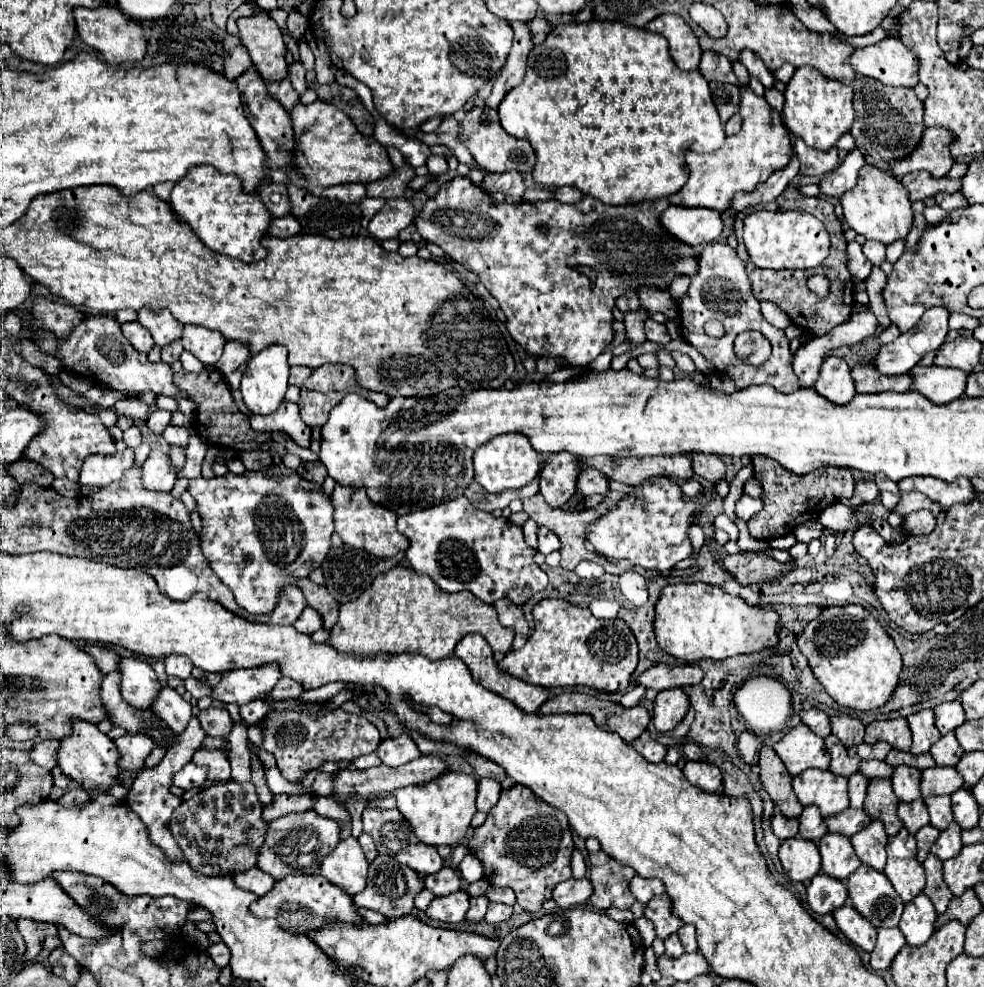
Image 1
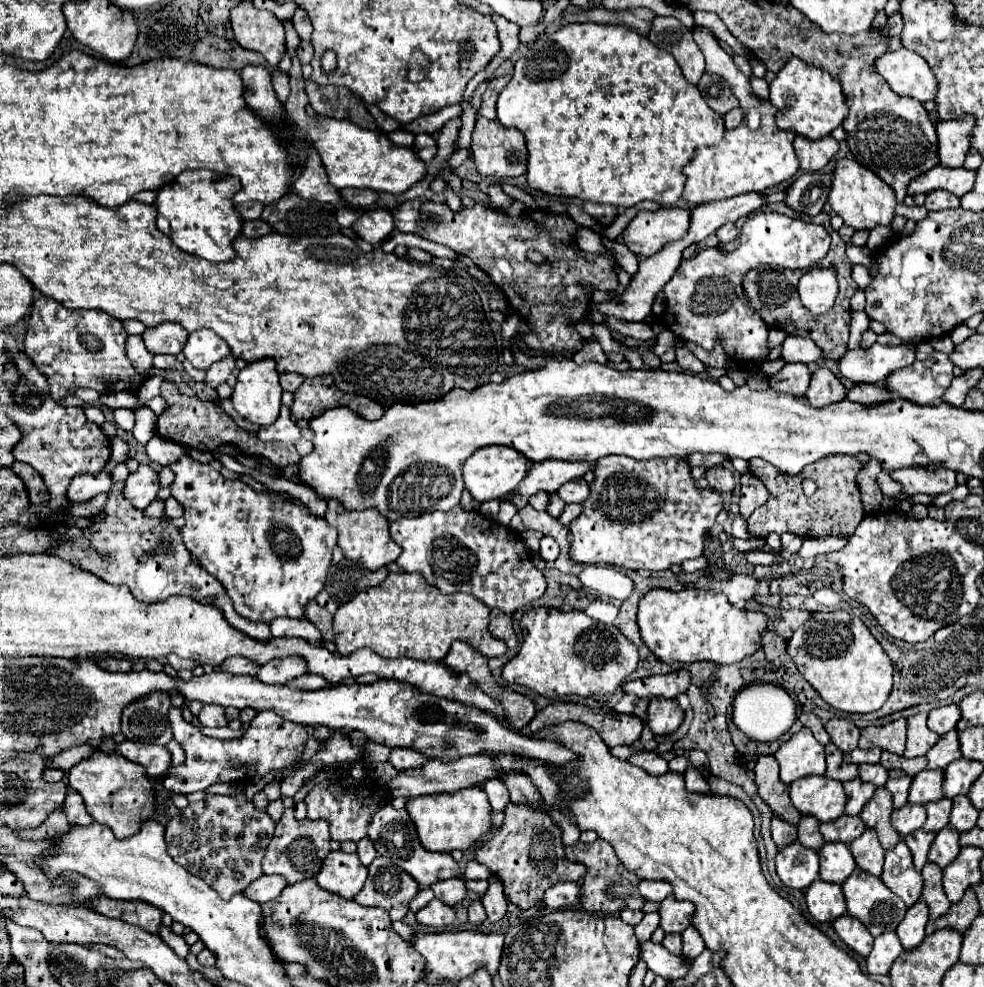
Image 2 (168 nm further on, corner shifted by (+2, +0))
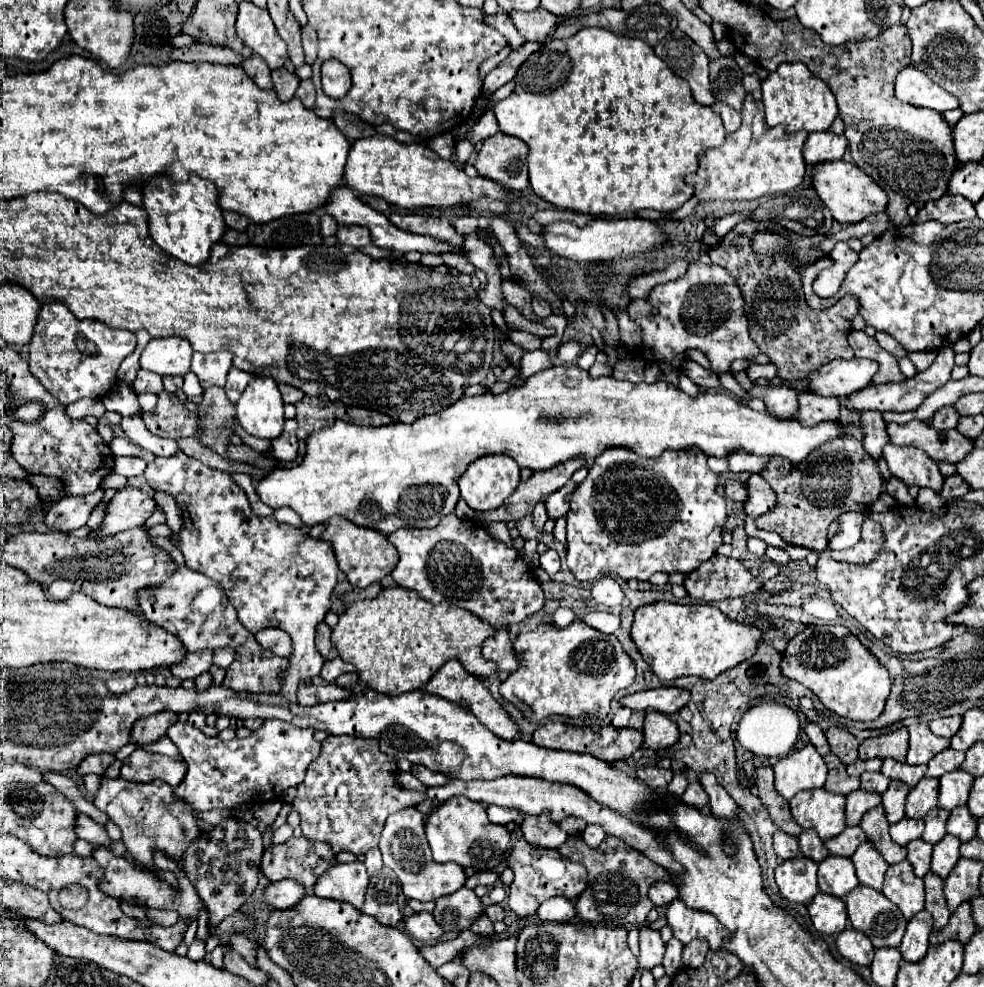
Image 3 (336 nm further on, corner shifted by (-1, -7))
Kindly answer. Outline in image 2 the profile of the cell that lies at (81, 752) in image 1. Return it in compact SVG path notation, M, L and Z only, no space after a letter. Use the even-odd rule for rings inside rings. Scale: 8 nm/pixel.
M93 753L91 759L81 761L69 771L69 785L83 797L89 815L95 821L101 821L113 829L115 837L131 837L141 829L141 821L153 819L157 811L155 801L155 785L151 777L147 777L145 767L131 763L123 757L107 755L107 753Z

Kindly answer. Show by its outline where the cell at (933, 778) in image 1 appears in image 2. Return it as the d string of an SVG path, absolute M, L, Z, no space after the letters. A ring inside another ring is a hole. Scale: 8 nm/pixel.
M925 769L913 777L913 783L909 789L909 803L925 805L929 801L937 801L943 797L941 787L943 787L943 771Z

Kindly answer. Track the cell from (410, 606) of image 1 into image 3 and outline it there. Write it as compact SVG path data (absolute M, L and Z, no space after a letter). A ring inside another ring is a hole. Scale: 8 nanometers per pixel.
M396 586L384 588L372 600L350 604L332 630L332 646L344 662L358 668L360 680L370 688L398 696L424 688L450 658L458 658L468 672L480 678L494 676L496 662L482 656L482 642L492 634L494 628L476 614L450 604L432 604L416 592Z

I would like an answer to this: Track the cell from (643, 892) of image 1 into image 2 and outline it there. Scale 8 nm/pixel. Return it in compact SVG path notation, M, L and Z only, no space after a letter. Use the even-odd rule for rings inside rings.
M643 879L639 883L639 891L647 901L663 901L665 897L669 897L673 893L673 887L667 881L651 881L651 879Z

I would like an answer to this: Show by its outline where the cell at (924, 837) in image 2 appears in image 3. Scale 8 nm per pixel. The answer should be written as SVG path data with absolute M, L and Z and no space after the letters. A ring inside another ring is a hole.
M912 840L906 848L908 848L908 860L914 866L914 874L922 878L930 870L932 846L924 840Z

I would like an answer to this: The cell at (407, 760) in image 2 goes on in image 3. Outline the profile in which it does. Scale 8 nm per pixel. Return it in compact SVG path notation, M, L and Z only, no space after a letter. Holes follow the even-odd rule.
M414 766L412 768L412 774L426 786L440 786L440 784L446 784L450 778L446 774L440 774L440 772L432 772L424 766Z

